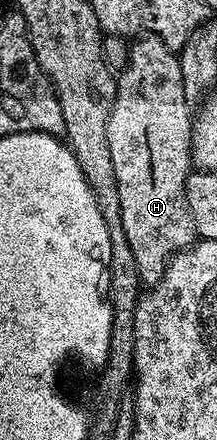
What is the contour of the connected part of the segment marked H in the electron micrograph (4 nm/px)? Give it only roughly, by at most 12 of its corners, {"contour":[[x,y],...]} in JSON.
{"contour":[[145,36],[107,138],[140,282],[195,244],[193,109],[176,50]]}

